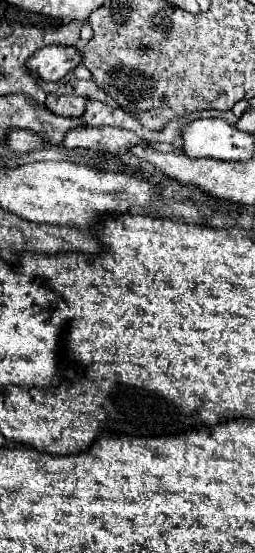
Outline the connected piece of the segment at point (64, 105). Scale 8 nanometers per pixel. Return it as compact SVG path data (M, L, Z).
M48 94L46 108L64 118L82 118L86 112L86 98L80 96L56 96Z

